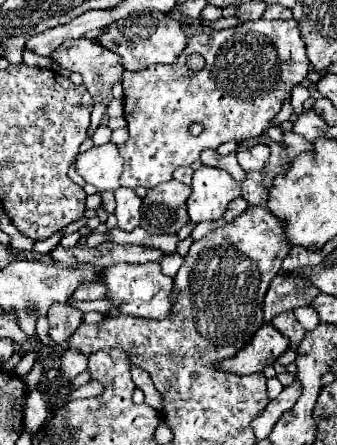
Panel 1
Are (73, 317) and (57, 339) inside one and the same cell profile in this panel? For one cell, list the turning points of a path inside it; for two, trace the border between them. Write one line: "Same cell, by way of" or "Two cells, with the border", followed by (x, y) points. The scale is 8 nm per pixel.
Same cell, by way of (59, 337)

